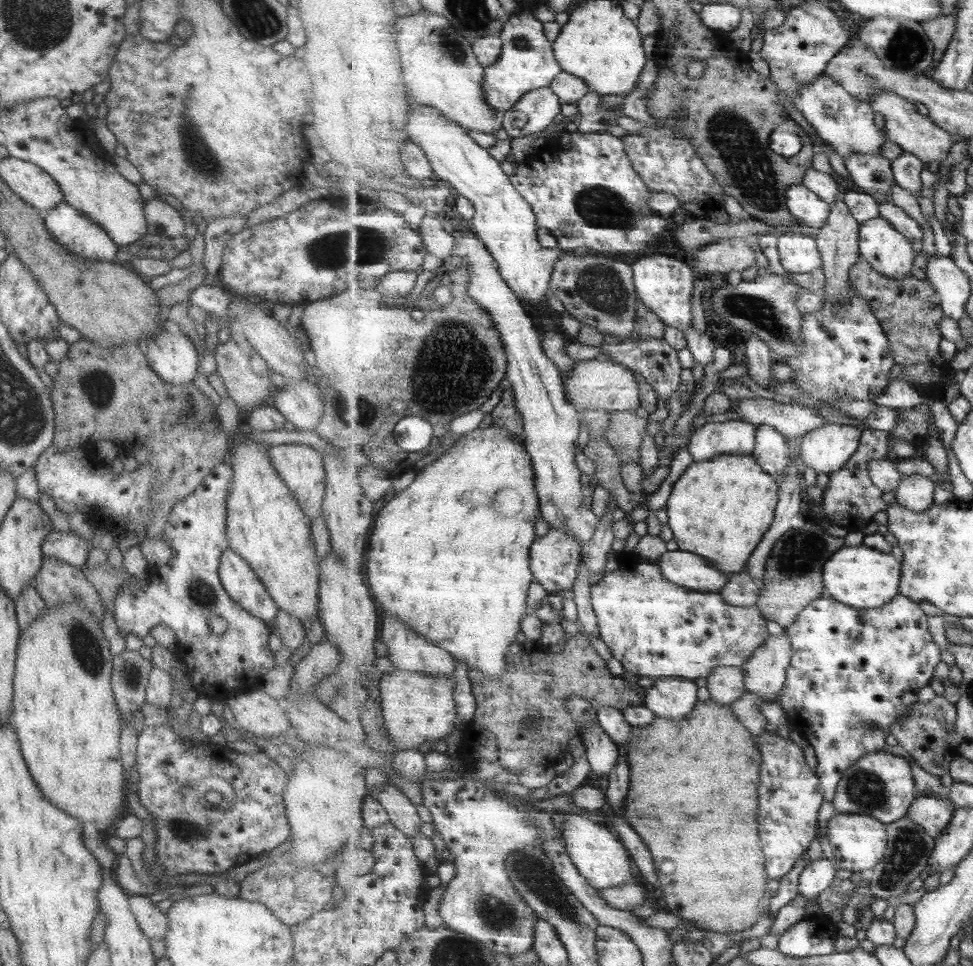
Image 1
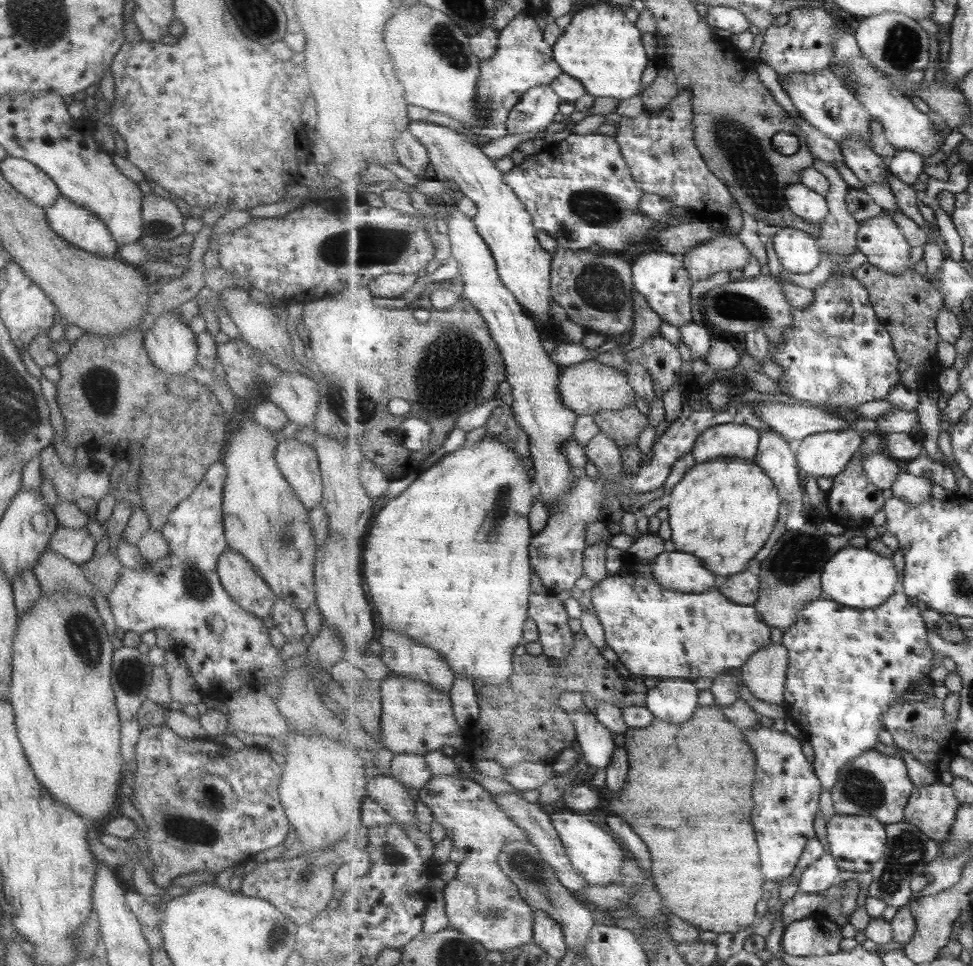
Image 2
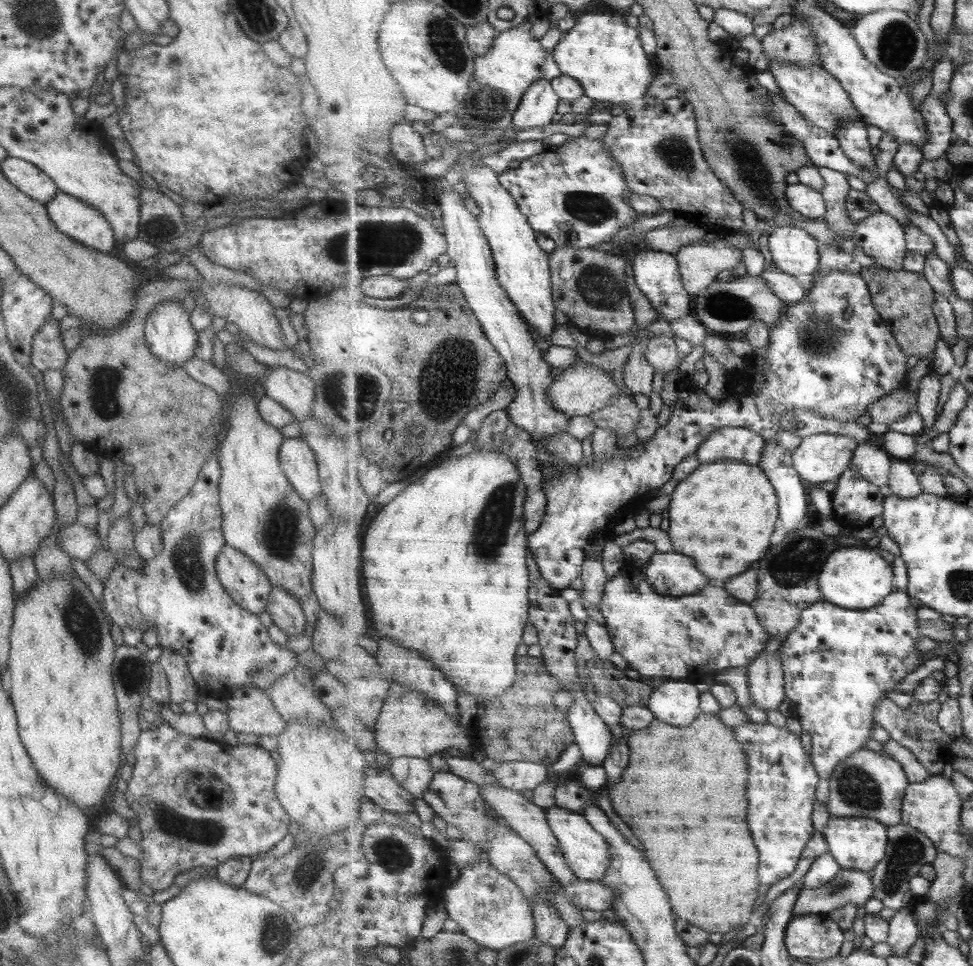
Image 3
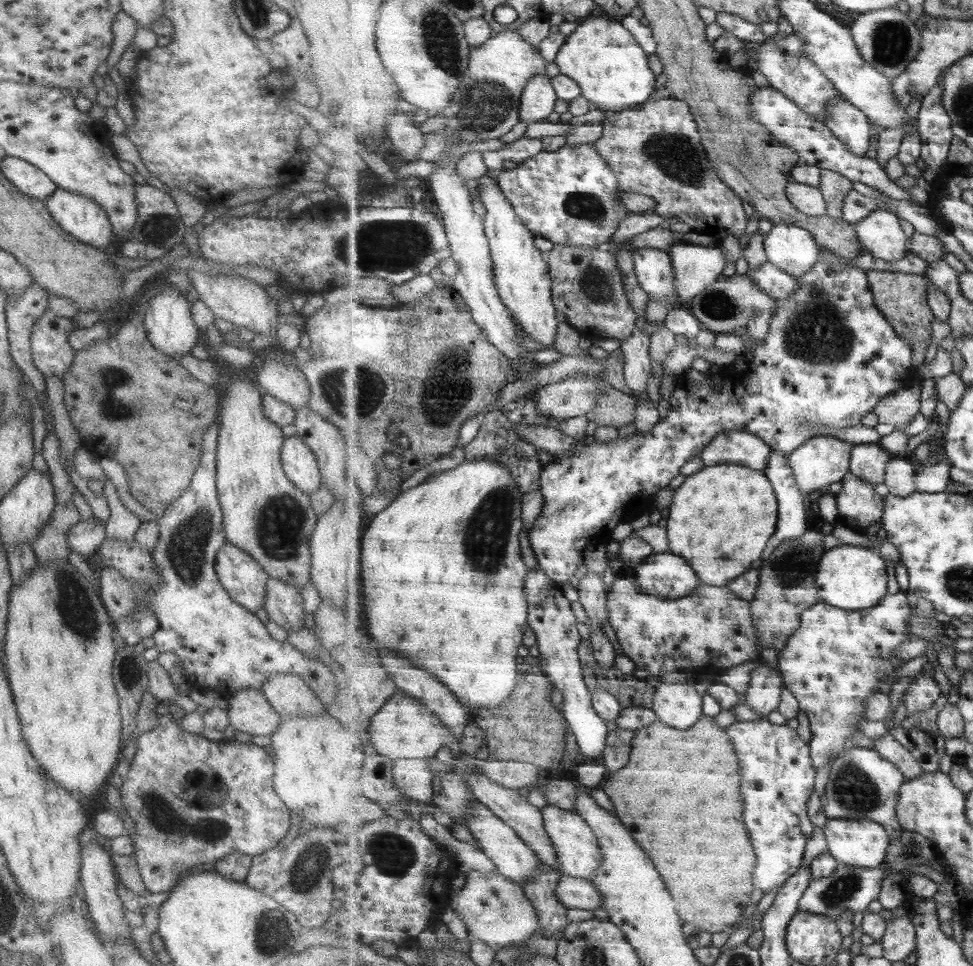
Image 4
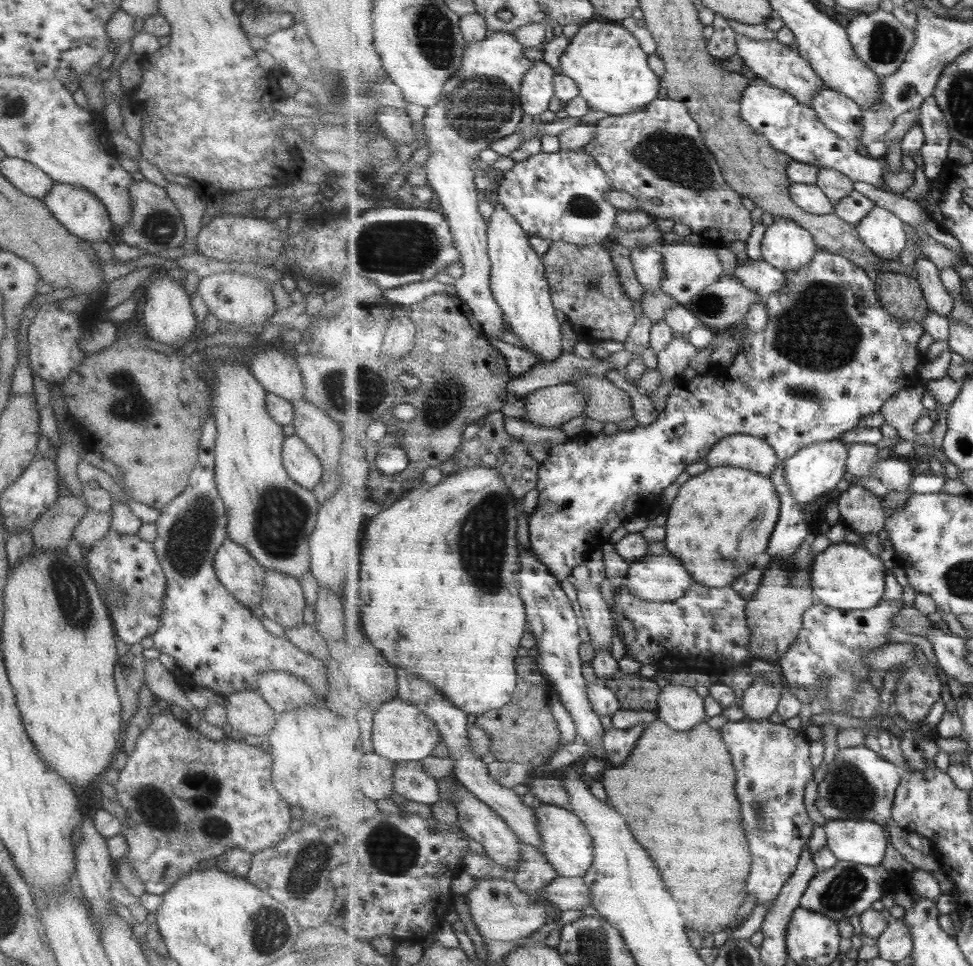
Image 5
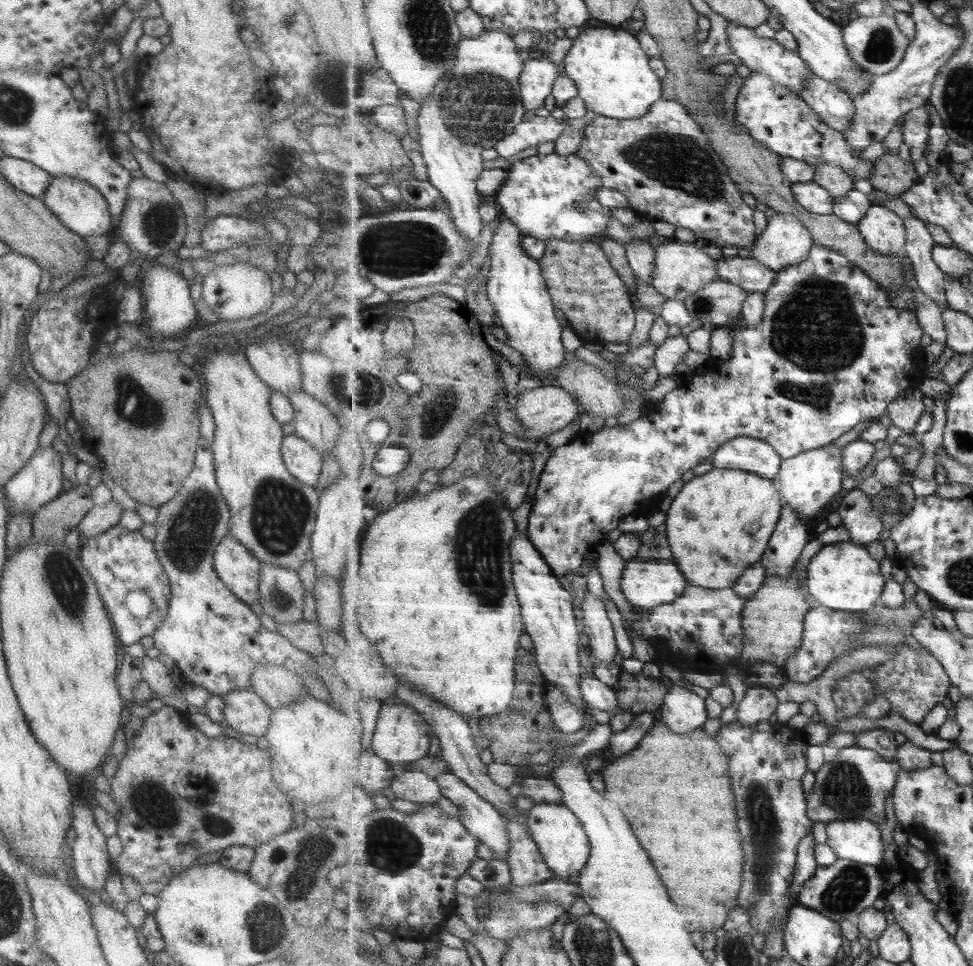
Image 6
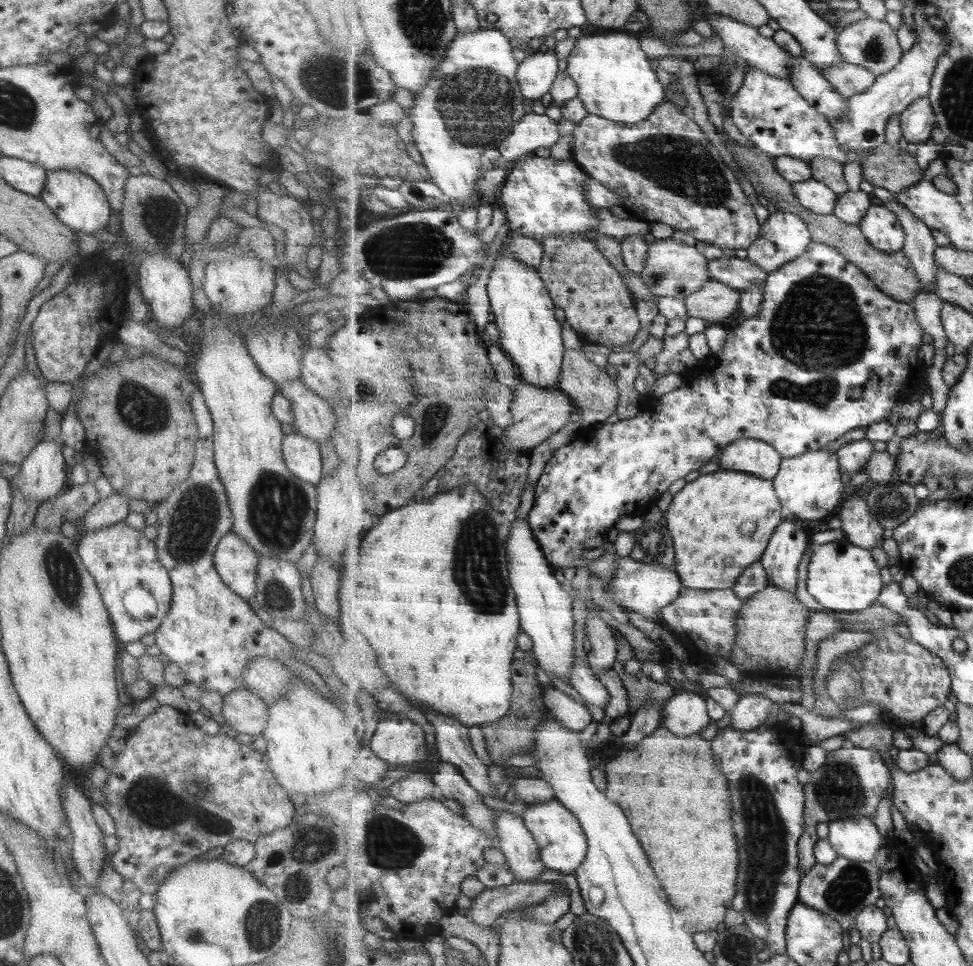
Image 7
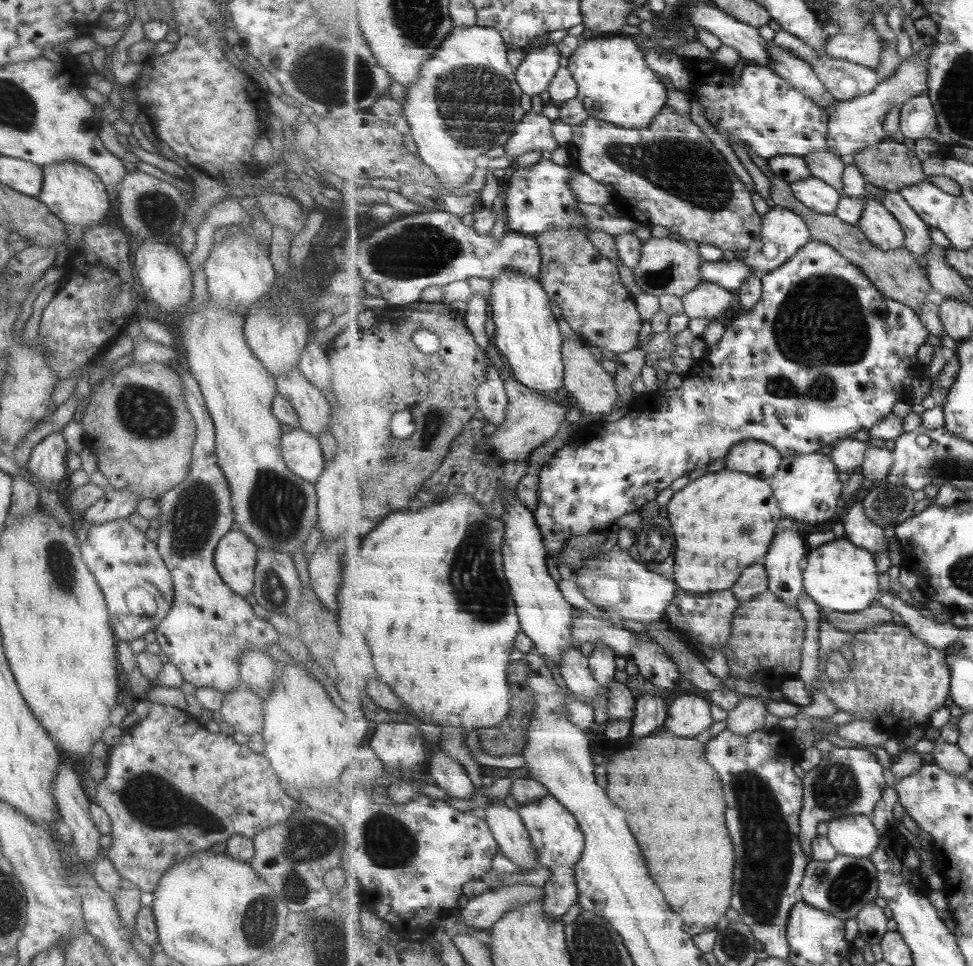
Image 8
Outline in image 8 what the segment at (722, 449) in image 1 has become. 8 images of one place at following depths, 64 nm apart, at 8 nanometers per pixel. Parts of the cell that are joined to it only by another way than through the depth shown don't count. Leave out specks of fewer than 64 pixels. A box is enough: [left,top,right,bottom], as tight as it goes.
[726,441,783,480]

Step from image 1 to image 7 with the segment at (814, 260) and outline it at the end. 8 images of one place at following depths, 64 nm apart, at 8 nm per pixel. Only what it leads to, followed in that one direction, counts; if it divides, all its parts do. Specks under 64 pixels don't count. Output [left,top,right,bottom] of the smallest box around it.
[746,210,812,273]

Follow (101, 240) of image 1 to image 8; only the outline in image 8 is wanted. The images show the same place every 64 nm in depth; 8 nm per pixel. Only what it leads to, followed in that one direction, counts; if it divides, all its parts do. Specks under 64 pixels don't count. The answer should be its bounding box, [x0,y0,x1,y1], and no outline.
[36,162,109,229]

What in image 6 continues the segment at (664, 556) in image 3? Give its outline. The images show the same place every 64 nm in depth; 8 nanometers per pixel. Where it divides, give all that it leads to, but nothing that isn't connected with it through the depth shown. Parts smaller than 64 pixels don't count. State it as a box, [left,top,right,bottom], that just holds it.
[621,558,690,609]

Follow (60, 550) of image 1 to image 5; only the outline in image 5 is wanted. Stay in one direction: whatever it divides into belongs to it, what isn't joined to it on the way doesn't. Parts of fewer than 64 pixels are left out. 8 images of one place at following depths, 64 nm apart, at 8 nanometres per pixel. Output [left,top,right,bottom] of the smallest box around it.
[71,510,111,551]

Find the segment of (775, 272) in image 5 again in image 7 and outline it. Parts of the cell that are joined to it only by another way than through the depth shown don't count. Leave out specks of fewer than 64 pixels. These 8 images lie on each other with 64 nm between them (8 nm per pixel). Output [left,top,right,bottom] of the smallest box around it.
[710,257,770,291]

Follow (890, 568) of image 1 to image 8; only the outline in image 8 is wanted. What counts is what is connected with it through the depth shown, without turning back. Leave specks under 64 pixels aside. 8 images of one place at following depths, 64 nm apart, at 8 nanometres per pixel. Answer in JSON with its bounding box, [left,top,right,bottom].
[804,537,880,613]

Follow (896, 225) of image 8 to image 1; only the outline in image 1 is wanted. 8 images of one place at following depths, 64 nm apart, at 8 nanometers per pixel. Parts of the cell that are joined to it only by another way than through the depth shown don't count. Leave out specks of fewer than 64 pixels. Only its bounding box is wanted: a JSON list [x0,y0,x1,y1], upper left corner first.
[860,217,913,280]

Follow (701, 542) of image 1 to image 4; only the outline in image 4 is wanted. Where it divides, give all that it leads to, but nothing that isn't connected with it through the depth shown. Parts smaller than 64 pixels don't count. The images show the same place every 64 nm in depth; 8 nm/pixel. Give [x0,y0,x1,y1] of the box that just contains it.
[666,463,780,587]

